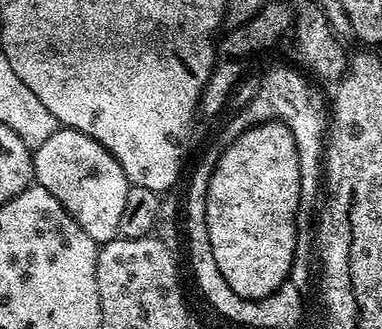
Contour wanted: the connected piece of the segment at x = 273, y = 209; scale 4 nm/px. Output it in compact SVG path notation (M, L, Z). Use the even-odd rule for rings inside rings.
M279 120L251 126L222 153L208 181L208 198L204 202L204 219L208 225L210 248L222 276L238 296L258 299L270 296L289 281L292 257L298 243L296 209L299 202L299 156L290 127Z

